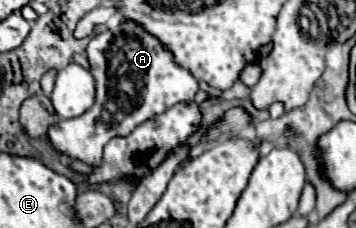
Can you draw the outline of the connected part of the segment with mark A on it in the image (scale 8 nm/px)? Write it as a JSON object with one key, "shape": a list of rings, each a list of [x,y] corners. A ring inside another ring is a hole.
{"shape":[[[122,23],[118,29],[106,29],[88,45],[90,71],[96,79],[96,103],[80,117],[62,119],[48,129],[48,141],[54,151],[86,165],[102,165],[104,145],[112,137],[126,137],[138,125],[154,115],[166,113],[180,101],[192,101],[198,93],[198,81],[178,67],[158,39],[146,35],[136,23]]]}

